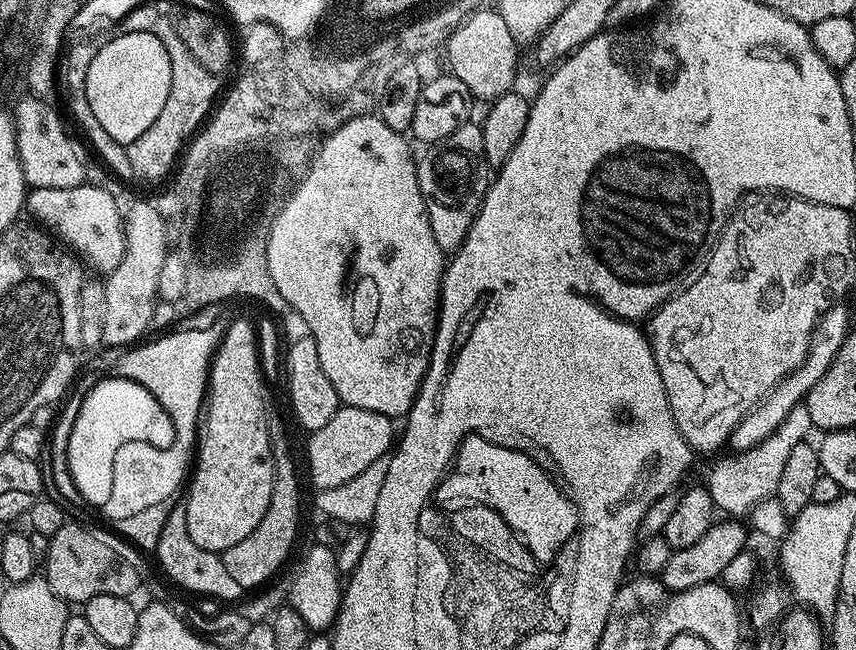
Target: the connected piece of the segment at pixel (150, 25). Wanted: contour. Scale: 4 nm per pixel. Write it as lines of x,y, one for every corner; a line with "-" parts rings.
145,3
130,10
122,20
124,28
132,28
135,32
152,32
158,38
158,42
166,46
166,54
170,54
170,94
166,98
166,106
162,106
162,120
170,120
174,134
180,128
180,134
184,134
190,141
201,125
208,120
217,103
222,84
212,84
212,76
208,76
208,72
204,72
204,68
200,68
200,64
196,64
196,60
192,60
192,56
188,56
184,48
180,48
181,39
176,39
174,28
164,24
164,20
156,16
156,12
148,12

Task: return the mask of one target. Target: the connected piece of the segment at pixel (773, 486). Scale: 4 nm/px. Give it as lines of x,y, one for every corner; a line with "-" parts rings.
807,403
799,404
787,415
786,422
779,424
778,430
770,438
764,439
758,446
722,459
711,470
706,481
708,493
711,494
717,511
732,518
742,518
749,515
758,502
775,497
783,467
790,458
790,451
794,450
794,446
803,443
812,431

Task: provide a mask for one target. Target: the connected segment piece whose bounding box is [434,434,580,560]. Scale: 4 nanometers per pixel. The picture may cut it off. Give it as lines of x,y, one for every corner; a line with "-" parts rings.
473,434
456,449
448,471
434,493
435,499
492,508
502,519
512,520
512,524
524,532
530,553
540,556
540,560
548,560
548,556
564,544
564,536
572,532
572,524
580,524
580,513
576,511
571,495
555,479
552,481
532,458
527,452
503,448
484,436

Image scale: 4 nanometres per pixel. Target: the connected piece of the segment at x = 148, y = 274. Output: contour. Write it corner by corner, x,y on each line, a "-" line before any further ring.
140,200
137,204
132,204
123,213
124,234
127,236
126,250
122,262
113,272
106,276
106,322
102,322
104,331
104,344
124,344
132,346
141,339
140,336
152,324
152,315
158,303
158,293
160,291
160,275
162,274
162,262
169,254
170,247
167,242
166,226
161,214
158,214
155,203

